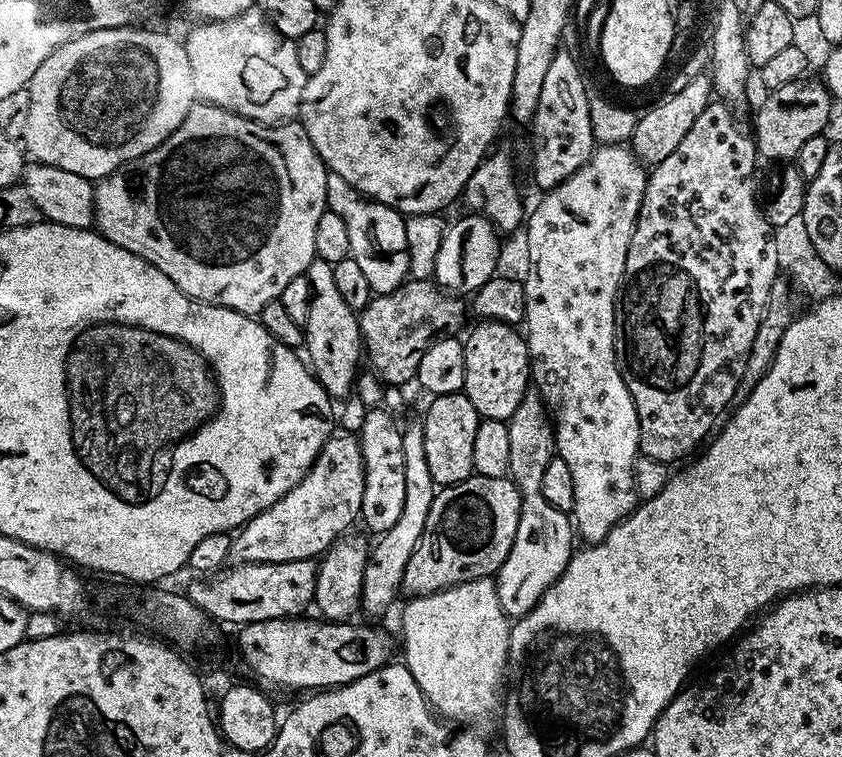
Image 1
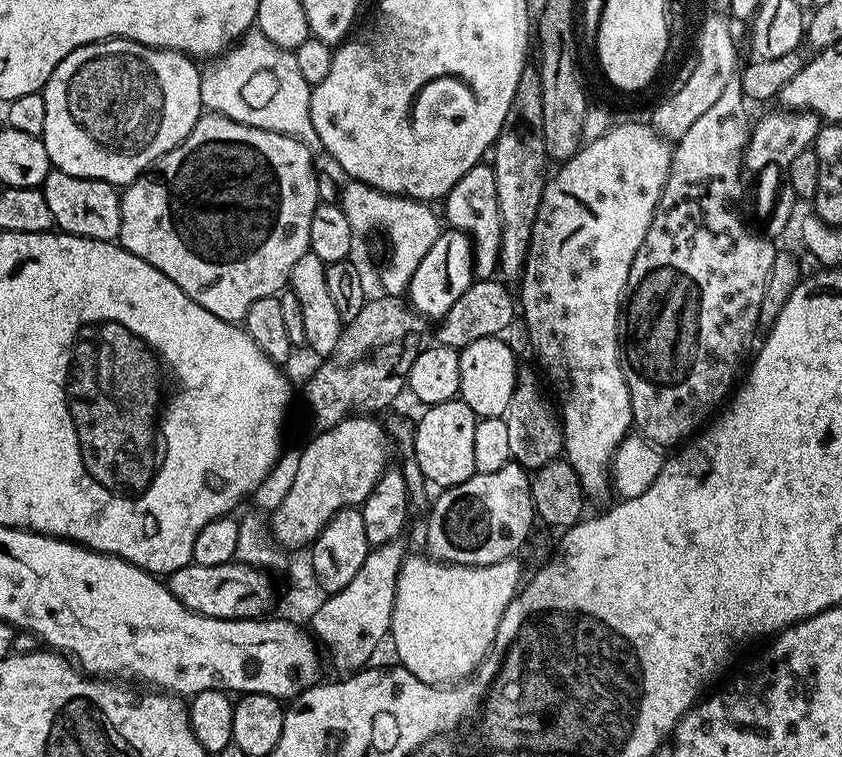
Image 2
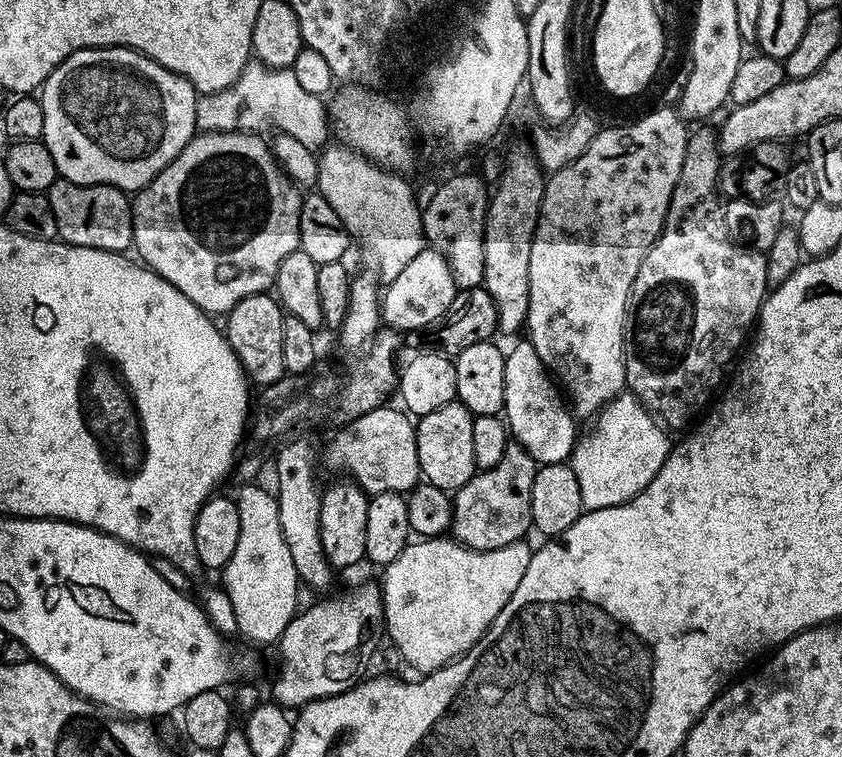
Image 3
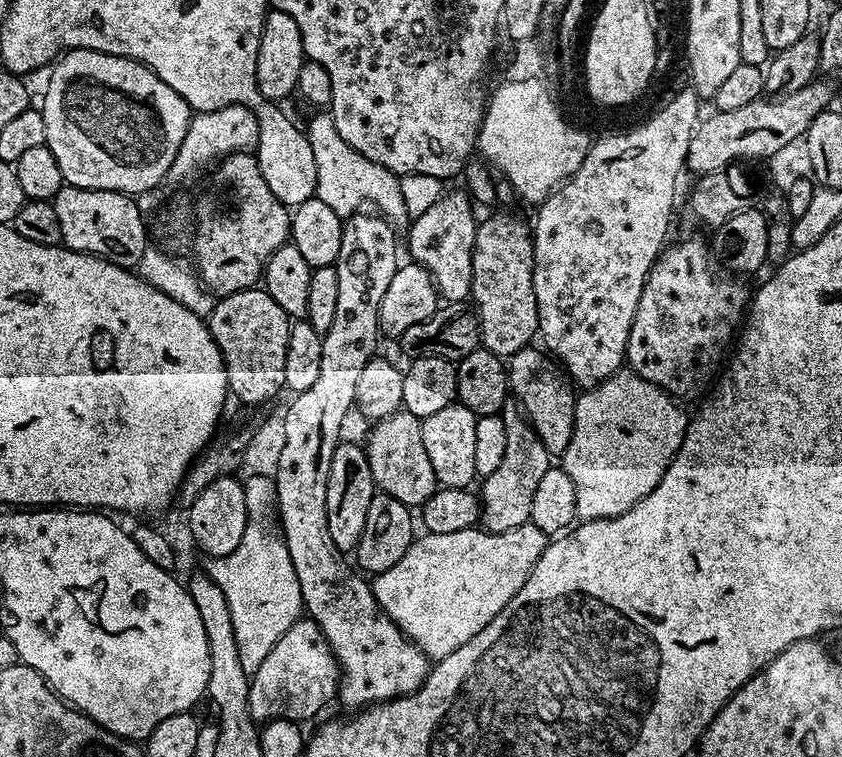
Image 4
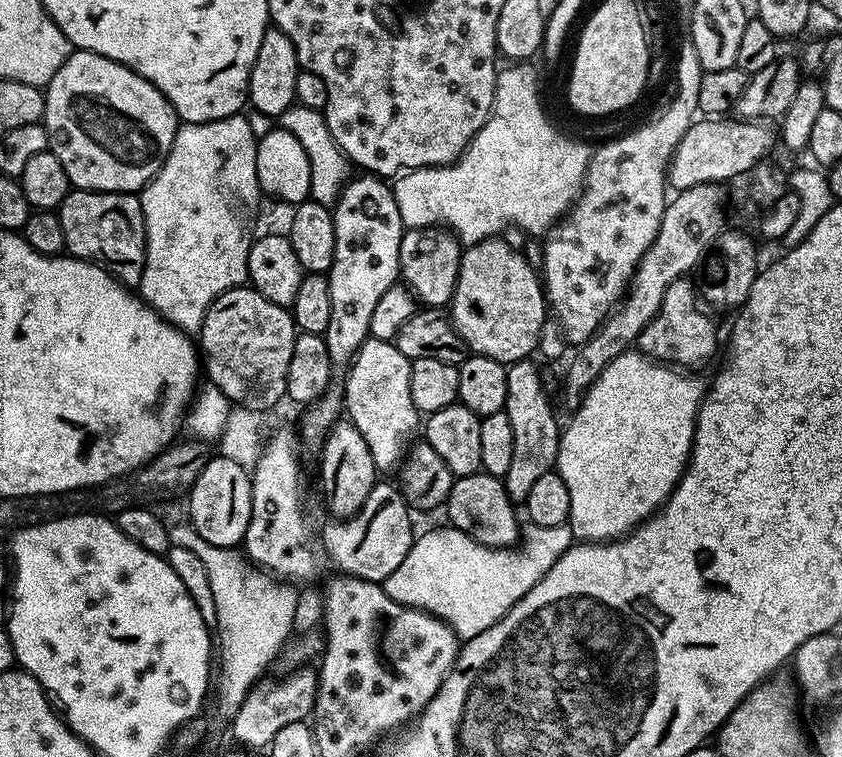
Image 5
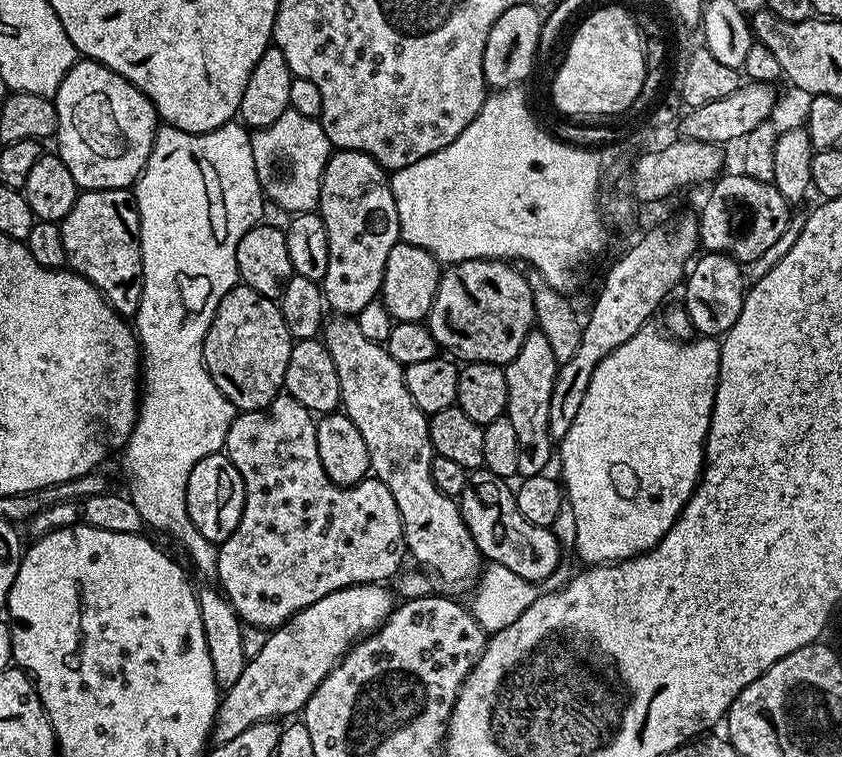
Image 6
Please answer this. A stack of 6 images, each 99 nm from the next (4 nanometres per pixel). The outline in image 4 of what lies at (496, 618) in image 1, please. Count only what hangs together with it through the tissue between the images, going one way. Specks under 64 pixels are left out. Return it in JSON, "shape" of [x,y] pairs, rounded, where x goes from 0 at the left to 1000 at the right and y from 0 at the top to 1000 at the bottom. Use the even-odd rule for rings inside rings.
{"shape":[[[629,690],[600,703],[563,696],[539,700],[539,705],[499,705],[490,712],[482,732],[463,748],[463,753],[441,768],[442,782],[456,810],[508,865],[510,873],[517,875],[530,869],[530,864],[539,864],[544,853],[553,853],[553,848],[558,848],[558,843],[563,843],[563,838],[568,838],[574,826],[599,802],[599,794],[625,769],[652,716],[652,708]]]}

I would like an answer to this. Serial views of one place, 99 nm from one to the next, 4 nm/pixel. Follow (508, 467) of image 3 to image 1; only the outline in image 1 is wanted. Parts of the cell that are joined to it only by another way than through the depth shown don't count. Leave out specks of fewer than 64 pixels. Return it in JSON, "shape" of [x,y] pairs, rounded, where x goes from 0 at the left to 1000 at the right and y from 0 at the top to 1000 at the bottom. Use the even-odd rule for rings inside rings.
{"shape":[[[562,626],[549,637],[524,643],[511,668],[511,679],[506,679],[501,711],[496,721],[492,721],[492,732],[487,732],[487,742],[482,742],[479,781],[485,781],[486,789],[505,787],[512,782],[524,782],[526,777],[538,777],[549,769],[588,762],[610,717],[618,672],[616,649],[603,629],[577,631]]]}

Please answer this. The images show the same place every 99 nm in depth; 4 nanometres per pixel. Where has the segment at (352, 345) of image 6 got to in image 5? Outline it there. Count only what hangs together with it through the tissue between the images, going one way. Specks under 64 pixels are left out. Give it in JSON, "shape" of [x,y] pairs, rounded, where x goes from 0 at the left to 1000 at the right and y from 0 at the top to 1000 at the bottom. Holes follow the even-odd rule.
{"shape":[[[433,449],[430,458],[423,464],[423,470],[411,487],[409,507],[406,506],[406,539],[412,554],[435,579],[435,589],[439,589],[439,601],[444,604],[444,616],[448,625],[469,625],[480,612],[492,583],[496,576],[496,567],[501,560],[500,546],[492,536],[492,526],[487,526],[487,489],[489,477],[477,468],[477,462],[470,460],[464,449]]]}

